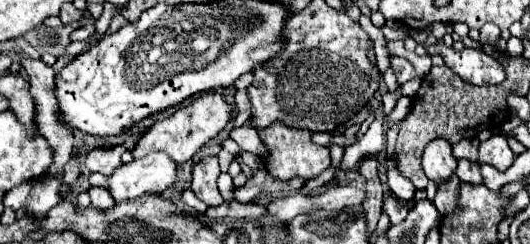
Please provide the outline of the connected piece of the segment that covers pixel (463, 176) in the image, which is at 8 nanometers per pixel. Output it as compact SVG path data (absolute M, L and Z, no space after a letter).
M461 159L461 161L457 163L455 175L457 175L463 183L473 183L473 185L483 183L483 177L481 177L481 171L479 171L479 165L477 165L475 161Z

